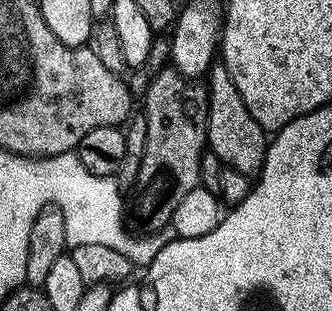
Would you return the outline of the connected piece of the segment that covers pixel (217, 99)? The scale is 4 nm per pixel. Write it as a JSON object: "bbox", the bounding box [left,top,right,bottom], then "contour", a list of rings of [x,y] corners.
{"bbox":[205,62,268,178],"contour":[[[222,62],[211,65],[205,80],[207,90],[207,148],[220,160],[220,165],[237,170],[248,178],[258,177],[265,166],[267,157],[268,133],[249,114],[245,102],[241,102],[241,94],[237,94],[237,86],[233,86],[233,78],[229,78],[229,70],[225,70]]]}

